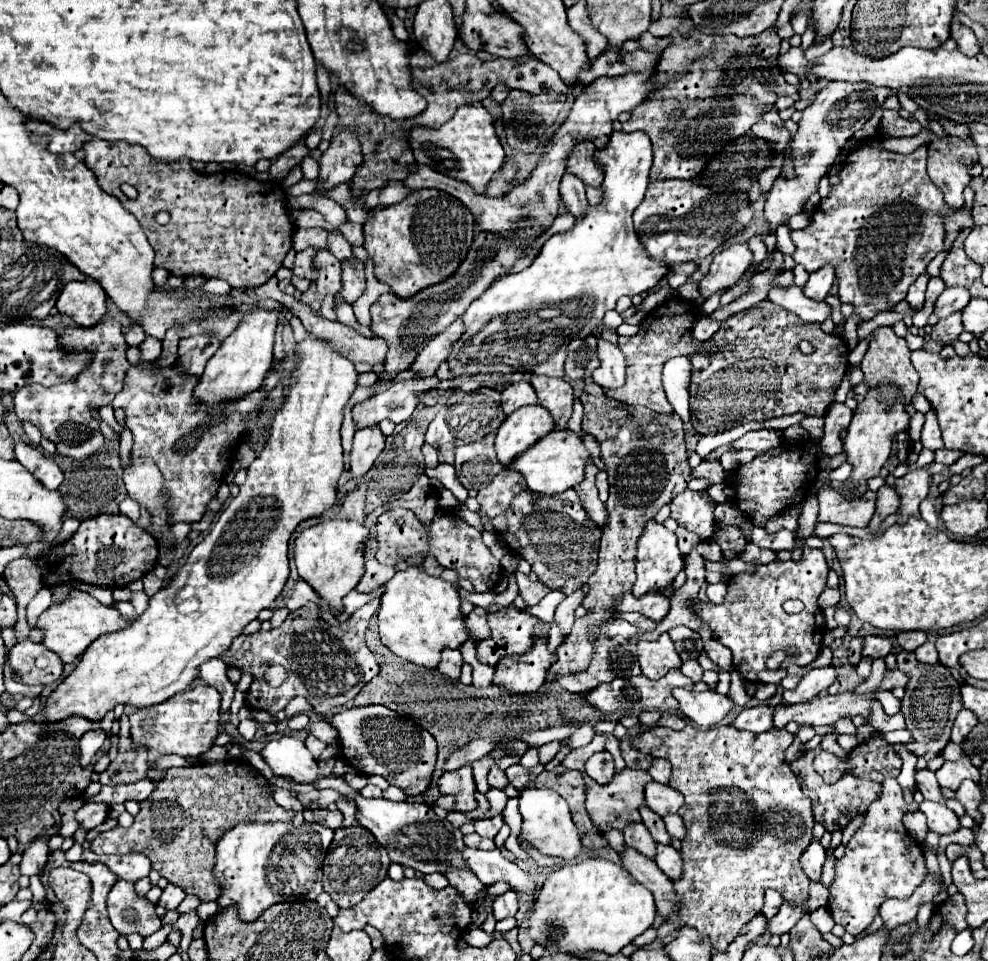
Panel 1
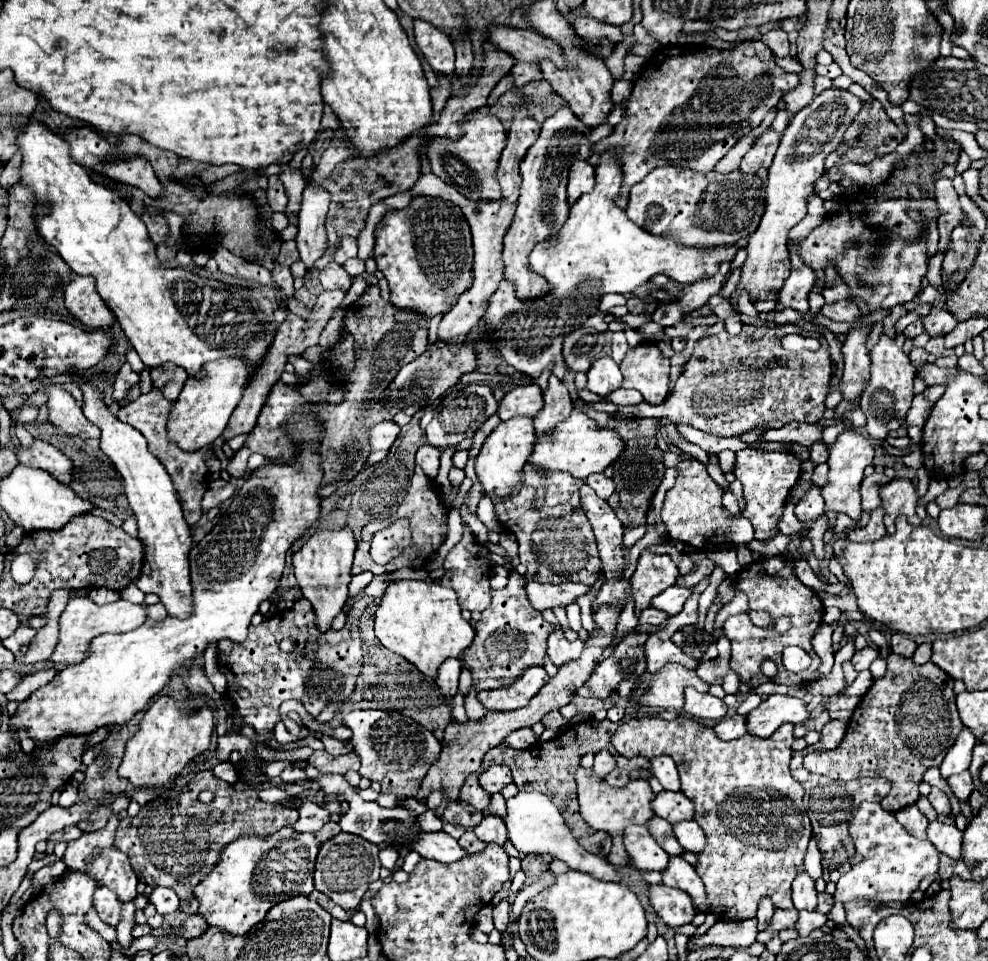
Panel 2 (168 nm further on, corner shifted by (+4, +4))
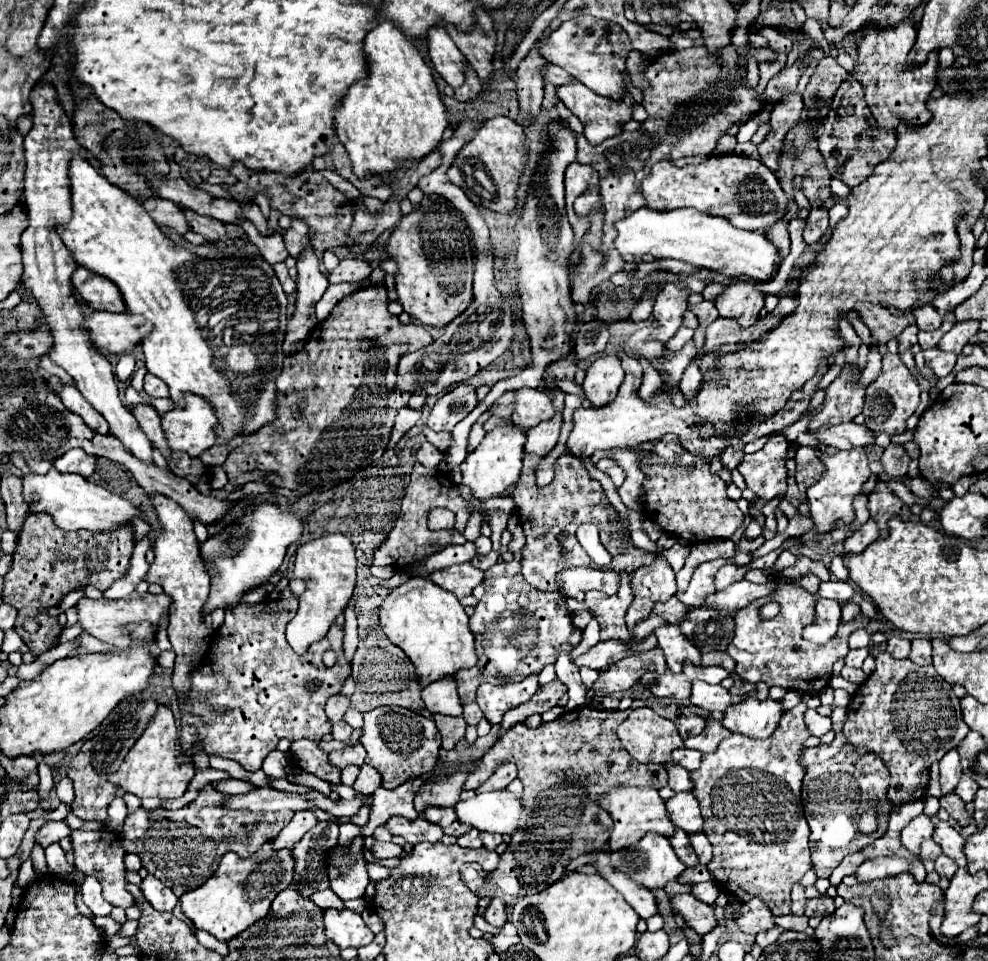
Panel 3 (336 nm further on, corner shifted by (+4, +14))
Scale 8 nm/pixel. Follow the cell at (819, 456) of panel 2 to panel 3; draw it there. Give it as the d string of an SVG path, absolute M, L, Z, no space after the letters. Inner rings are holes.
M800 446L796 451L796 464L798 464L796 482L800 488L808 488L824 472L824 464L816 456L816 450L813 447Z

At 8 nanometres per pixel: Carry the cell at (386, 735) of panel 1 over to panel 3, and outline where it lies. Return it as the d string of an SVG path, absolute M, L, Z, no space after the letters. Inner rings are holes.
M380 706L364 712L364 728L360 744L366 748L366 764L376 768L382 776L382 788L396 788L412 778L418 778L430 772L438 762L440 752L440 732L434 720L424 718L406 708L398 706Z

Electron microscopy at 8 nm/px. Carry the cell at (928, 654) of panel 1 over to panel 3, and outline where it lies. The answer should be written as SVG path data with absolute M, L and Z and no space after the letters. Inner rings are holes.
M926 638L912 640L910 660L912 660L914 664L918 664L918 666L932 664L932 646L930 646L930 640L926 640Z

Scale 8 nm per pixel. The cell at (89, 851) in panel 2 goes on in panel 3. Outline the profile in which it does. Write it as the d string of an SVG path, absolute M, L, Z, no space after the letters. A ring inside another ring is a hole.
M74 830L72 832L72 850L74 850L74 866L82 870L86 876L96 876L102 884L102 894L112 906L128 908L134 904L134 896L126 890L126 868L124 868L124 848L114 832L108 830Z

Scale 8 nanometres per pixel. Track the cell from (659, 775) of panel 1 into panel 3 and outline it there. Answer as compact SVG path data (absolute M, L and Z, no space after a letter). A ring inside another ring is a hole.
M674 762L664 764L664 766L666 766L666 772L668 772L668 786L674 792L688 792L688 790L692 790L692 782L690 782L688 770L684 770L682 766L678 766Z

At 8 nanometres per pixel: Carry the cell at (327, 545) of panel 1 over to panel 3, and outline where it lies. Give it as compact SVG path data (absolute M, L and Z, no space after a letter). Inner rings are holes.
M340 532L324 534L316 540L302 544L296 550L294 576L306 580L306 592L298 598L300 606L296 616L286 626L286 640L294 652L304 654L312 642L318 642L326 636L334 618L344 612L354 586L356 586L356 556L352 540Z

